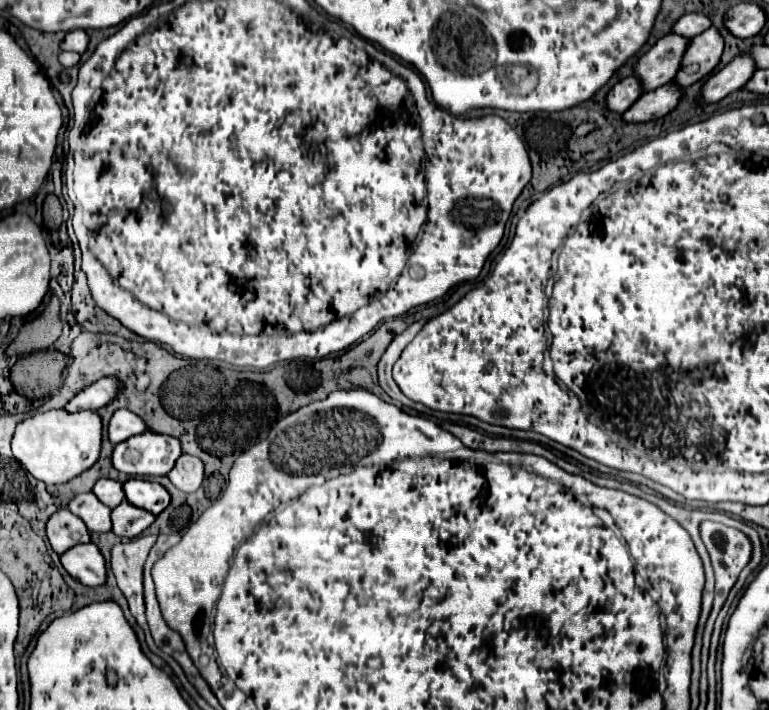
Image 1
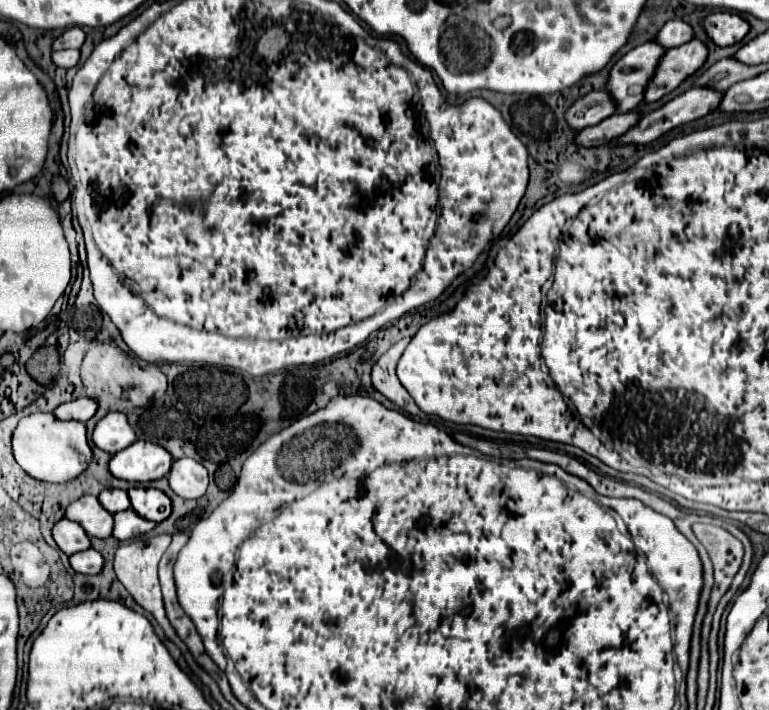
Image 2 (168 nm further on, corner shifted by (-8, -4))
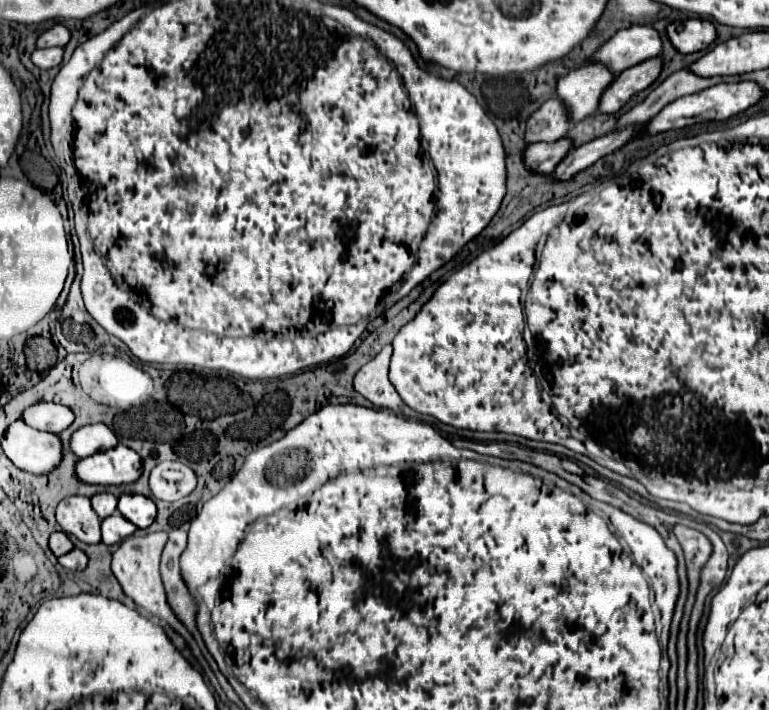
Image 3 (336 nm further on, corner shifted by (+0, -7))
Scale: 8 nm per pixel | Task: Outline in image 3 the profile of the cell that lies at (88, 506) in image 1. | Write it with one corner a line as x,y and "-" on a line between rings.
81,495
65,497
57,505
57,523
69,535
85,543
99,543
101,541
101,519
91,509
91,501

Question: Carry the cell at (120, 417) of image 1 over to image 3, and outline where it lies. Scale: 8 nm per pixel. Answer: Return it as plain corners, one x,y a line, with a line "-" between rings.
93,423
77,429
71,439
71,449
77,457
89,457
107,449
113,449
117,445
117,437
105,423

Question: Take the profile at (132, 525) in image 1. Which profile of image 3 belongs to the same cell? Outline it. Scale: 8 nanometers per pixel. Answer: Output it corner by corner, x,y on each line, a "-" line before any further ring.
115,511
113,515
109,515
103,523
101,523
101,535
103,535
103,543
105,545
115,545
121,543
125,537
133,535
137,531
137,527
133,523
129,523
119,511

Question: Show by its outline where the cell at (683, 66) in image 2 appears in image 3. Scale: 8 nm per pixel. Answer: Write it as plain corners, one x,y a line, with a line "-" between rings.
661,55
639,63
637,67
631,67
617,75
617,79
611,83
611,87
603,93
599,111
601,113
617,113
633,95
645,91
657,77
661,75
663,59

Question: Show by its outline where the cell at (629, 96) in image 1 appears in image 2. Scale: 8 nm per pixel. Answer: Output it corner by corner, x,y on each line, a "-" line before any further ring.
587,92
585,96
577,98
565,112
565,120
569,124
569,128
581,130
585,126
597,124
601,120
605,120
609,114
615,112
615,104
611,100
609,94
605,92

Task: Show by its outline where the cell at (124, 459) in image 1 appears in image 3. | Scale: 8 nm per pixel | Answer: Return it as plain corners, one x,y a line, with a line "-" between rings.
119,443
109,451
81,459
77,463
77,477
85,483
125,485
135,483
141,477
141,467
141,457

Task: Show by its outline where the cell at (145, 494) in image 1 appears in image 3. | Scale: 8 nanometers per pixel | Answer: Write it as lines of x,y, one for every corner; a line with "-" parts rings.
121,495
119,511
125,519
129,519
139,529
147,529
155,519
157,507
151,499
143,497
143,495

